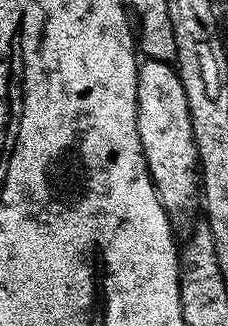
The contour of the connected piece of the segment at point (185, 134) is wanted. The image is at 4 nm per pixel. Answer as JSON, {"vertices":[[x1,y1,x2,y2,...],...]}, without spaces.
{"vertices":[[141,60,136,67,136,122,138,139,142,143,144,158,152,181,156,185,156,194,160,196,162,207,168,213,173,226,180,227,191,219,191,209,198,205,200,175,196,160,194,131,190,123,190,107,186,107,186,91,182,91,182,79,176,72,175,64,166,61]]}

